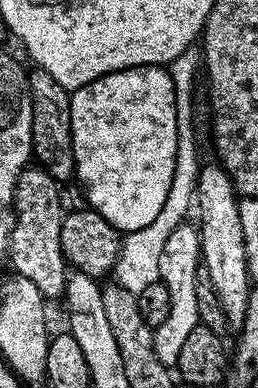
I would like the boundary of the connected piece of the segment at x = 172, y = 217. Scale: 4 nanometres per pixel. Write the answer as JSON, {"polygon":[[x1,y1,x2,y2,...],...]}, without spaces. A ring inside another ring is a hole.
{"polygon":[[189,48,177,59,173,59,169,66,169,72,173,79,175,88,175,106,177,107,177,155,175,156,175,166,173,167,173,183,169,183,169,195,165,199,165,204,161,206,161,212,157,214,157,219,149,223,149,227,132,229,122,238,119,246,119,258,113,270,114,284,125,287,125,291,138,295,145,291,145,287,150,287,152,283,160,281,161,271,161,250,164,249,169,235,179,225,188,220,187,208,192,208,196,200,195,184,199,180,201,160,199,161,199,147,195,143,195,117,191,112,195,109,195,76,200,76,201,61,194,48]]}

